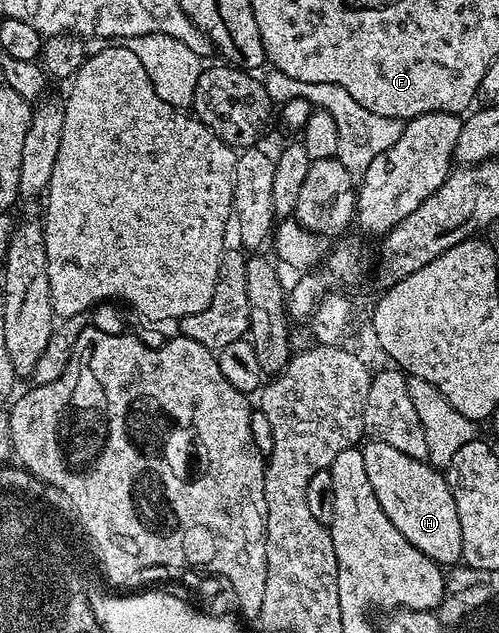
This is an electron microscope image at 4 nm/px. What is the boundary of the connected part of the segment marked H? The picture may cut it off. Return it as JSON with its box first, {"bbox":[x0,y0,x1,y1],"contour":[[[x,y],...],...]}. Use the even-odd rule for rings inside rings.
{"bbox":[361,439,462,566],"contour":[[[367,439],[361,445],[361,450],[364,454],[364,466],[368,469],[368,482],[372,482],[372,490],[384,514],[388,514],[388,522],[392,522],[392,526],[396,526],[396,530],[400,530],[400,534],[404,534],[404,538],[408,538],[408,542],[412,542],[412,546],[420,550],[420,554],[443,566],[457,565],[462,558],[460,514],[456,514],[456,502],[452,498],[445,475],[426,460],[408,458],[408,454],[388,446],[388,442]]]}

